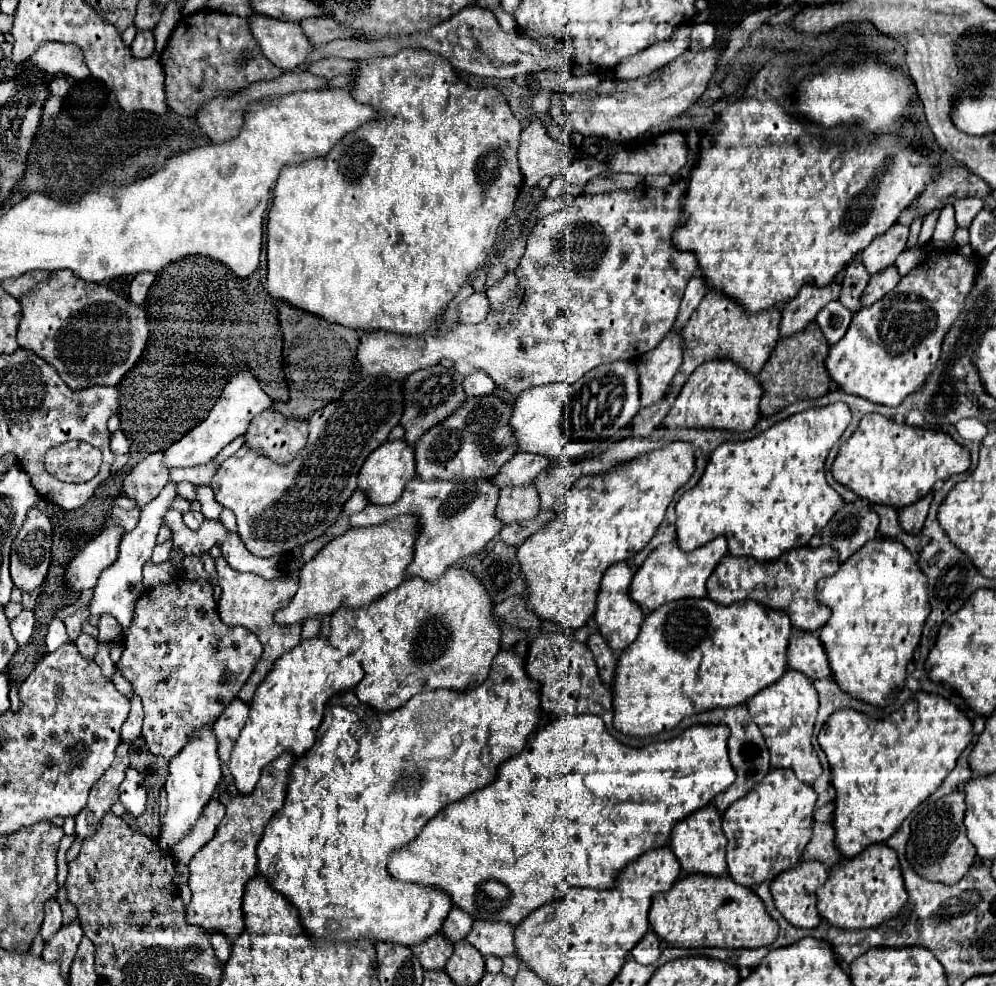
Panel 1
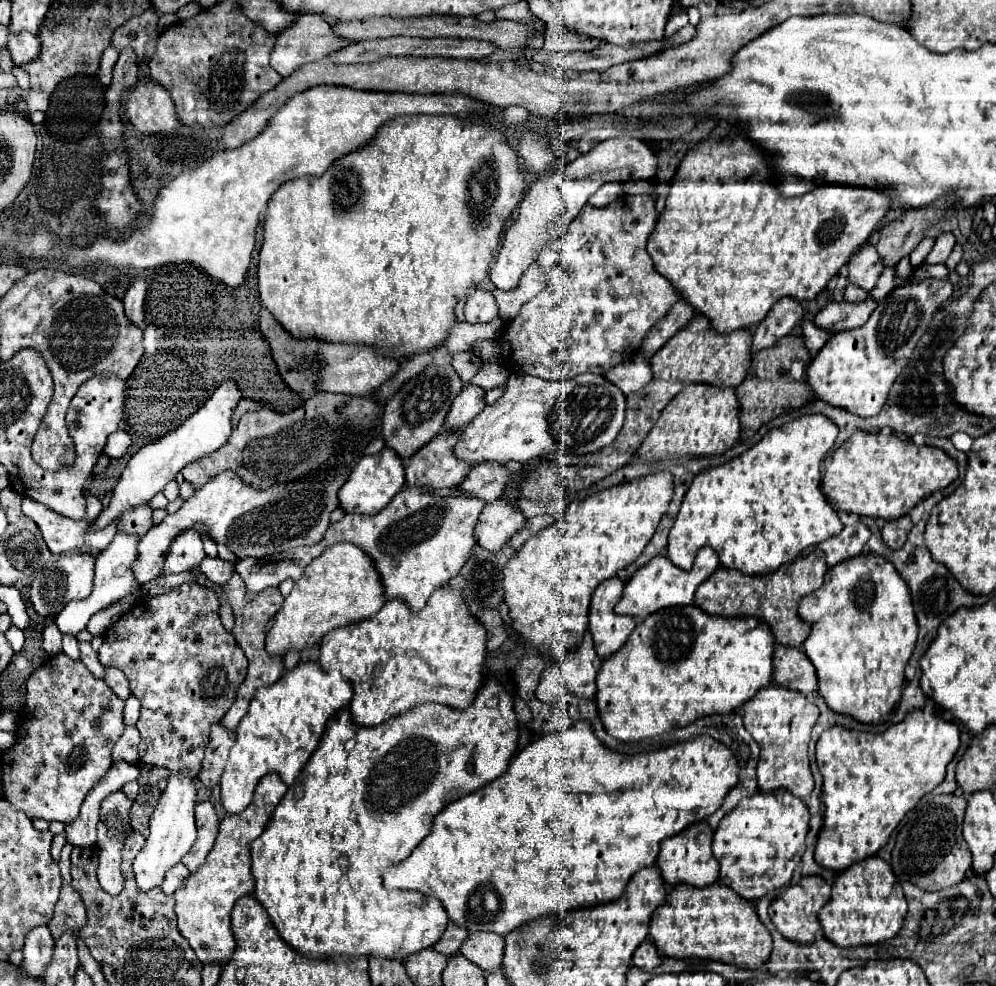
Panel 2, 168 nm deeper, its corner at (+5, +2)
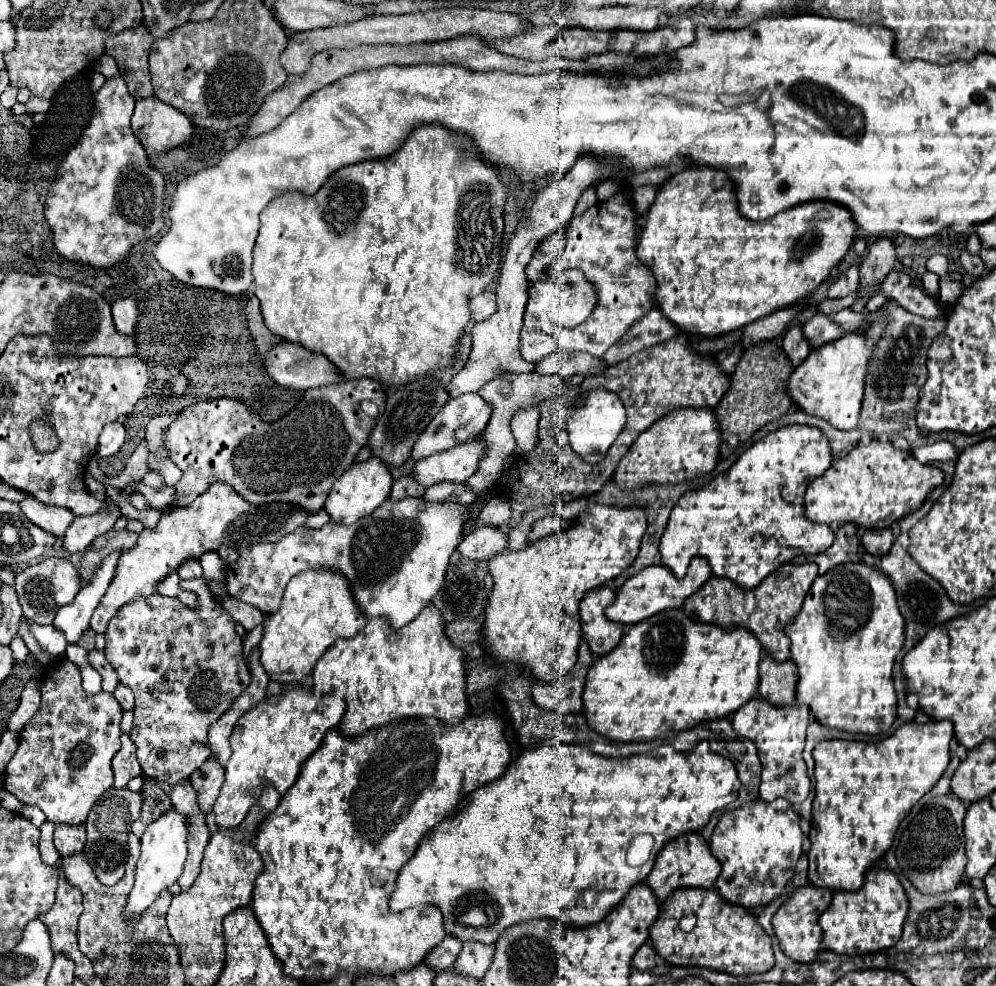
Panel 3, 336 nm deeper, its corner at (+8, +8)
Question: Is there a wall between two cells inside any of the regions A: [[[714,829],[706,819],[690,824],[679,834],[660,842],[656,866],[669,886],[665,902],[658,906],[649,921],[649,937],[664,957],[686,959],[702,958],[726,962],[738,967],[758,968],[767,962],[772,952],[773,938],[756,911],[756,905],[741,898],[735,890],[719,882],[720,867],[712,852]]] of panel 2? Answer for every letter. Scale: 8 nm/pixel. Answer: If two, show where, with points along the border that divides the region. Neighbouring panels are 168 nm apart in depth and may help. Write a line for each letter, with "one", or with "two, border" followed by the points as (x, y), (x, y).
A: two, border (717, 881), (702, 886), (688, 883), (677, 883), (669, 886)

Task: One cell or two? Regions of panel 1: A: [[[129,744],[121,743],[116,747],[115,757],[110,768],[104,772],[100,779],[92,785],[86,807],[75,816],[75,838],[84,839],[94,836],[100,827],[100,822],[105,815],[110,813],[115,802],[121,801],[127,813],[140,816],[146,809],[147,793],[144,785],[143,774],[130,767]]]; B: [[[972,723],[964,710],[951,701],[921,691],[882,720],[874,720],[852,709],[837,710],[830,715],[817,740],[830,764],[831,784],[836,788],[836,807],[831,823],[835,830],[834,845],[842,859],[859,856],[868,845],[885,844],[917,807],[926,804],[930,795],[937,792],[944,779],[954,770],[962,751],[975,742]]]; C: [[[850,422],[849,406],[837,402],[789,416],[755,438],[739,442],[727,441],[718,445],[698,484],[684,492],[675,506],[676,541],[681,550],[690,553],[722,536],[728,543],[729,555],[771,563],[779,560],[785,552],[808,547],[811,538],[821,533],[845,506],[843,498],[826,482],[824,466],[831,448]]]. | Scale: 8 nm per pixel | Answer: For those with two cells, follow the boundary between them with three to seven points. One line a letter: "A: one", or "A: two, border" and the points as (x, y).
A: two, border (129, 766), (119, 785), (120, 800)
B: one
C: one

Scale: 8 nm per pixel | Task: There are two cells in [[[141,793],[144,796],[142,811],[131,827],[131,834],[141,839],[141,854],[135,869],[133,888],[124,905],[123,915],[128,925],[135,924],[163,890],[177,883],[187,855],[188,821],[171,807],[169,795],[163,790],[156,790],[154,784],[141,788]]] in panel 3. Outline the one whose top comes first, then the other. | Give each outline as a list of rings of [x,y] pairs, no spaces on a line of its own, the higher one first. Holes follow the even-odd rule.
[[[154,784],[141,788],[141,793],[144,796],[142,811],[139,819],[136,819],[131,827],[131,834],[136,835],[138,839],[141,839],[146,827],[154,819],[158,819],[160,815],[164,814],[164,811],[168,811],[171,808],[169,795],[166,795],[163,790],[156,790]]]
[[[174,807],[164,811],[164,814],[146,827],[141,836],[141,854],[135,869],[133,888],[128,893],[128,899],[124,905],[123,915],[126,924],[135,924],[160,897],[163,890],[177,883],[186,861],[187,837],[188,821],[180,812],[176,812]]]

